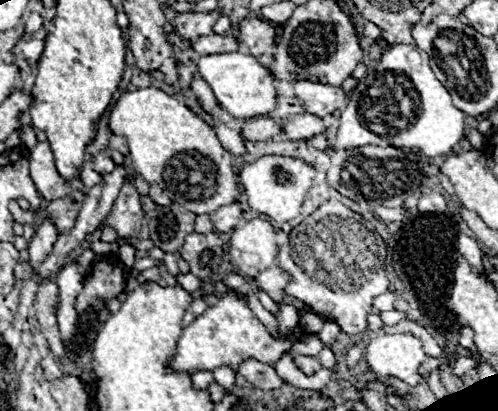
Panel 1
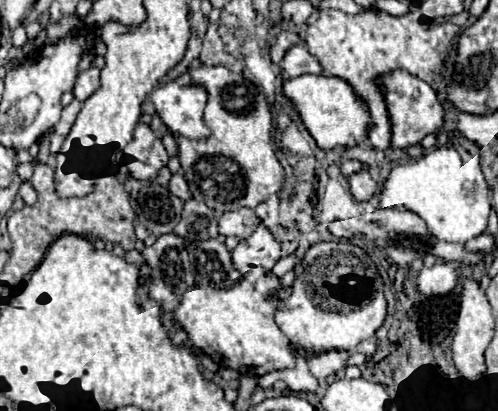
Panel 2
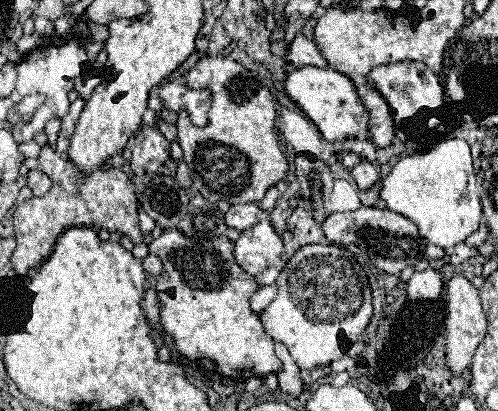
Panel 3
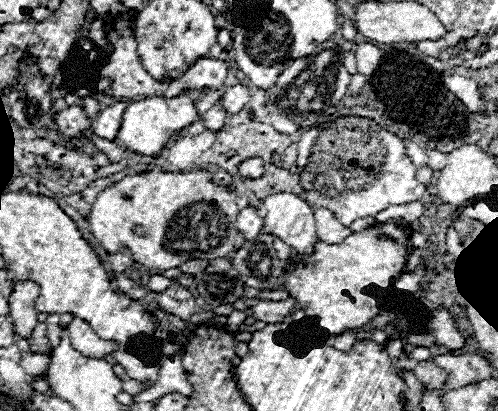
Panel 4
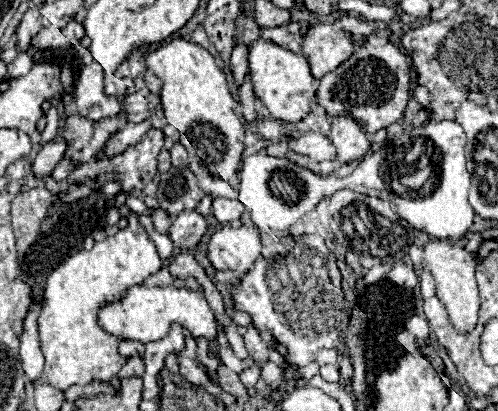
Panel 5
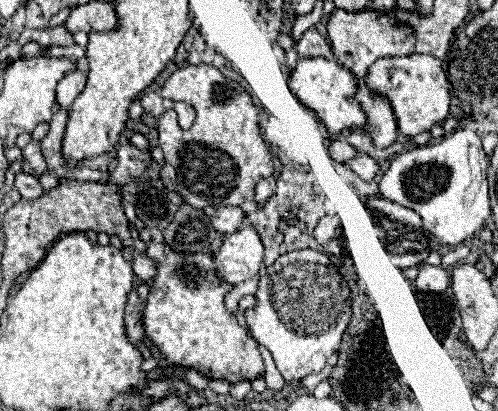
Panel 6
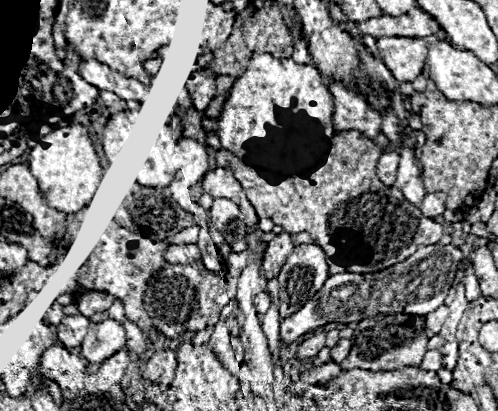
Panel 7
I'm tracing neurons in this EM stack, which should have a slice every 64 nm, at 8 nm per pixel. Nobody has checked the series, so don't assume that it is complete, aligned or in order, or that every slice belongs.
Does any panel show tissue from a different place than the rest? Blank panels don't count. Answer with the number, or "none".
7

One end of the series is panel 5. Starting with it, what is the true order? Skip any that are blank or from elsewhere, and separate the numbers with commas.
5, 1, 4, 6, 3, 2

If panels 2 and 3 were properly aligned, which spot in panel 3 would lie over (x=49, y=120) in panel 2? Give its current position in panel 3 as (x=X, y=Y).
(x=58, y=114)

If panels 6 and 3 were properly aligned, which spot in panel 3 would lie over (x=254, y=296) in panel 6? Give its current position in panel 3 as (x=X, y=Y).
(x=267, y=288)

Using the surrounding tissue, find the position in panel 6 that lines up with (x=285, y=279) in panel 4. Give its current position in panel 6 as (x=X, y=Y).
(x=177, y=263)

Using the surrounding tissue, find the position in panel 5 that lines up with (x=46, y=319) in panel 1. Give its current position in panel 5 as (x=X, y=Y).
(x=24, y=222)

